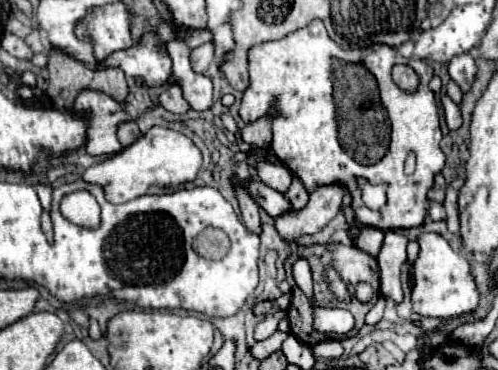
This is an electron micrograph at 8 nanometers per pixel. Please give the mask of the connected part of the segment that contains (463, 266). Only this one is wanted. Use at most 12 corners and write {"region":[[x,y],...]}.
{"region":[[438,233],[418,237],[414,311],[474,311],[470,263]]}

